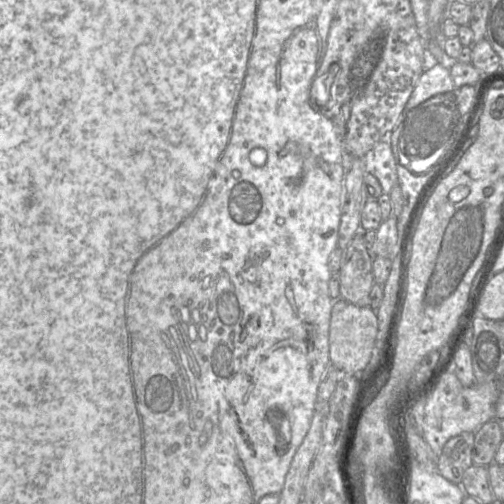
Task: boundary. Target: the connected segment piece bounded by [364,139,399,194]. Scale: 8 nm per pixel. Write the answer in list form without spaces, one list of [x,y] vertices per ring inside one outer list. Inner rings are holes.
[[[387,139],[380,140],[364,160],[366,171],[377,178],[383,193],[389,194],[394,185],[399,184],[392,147]]]

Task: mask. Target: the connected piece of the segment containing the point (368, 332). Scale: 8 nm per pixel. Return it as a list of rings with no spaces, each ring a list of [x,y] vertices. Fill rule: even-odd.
[[[344,299],[333,301],[329,327],[329,359],[344,374],[358,375],[368,364],[378,332],[376,311]]]

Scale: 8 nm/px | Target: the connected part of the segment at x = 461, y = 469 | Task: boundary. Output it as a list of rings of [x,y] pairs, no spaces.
[[[463,432],[450,438],[437,459],[437,471],[447,480],[461,484],[465,471],[473,465],[474,432]]]

